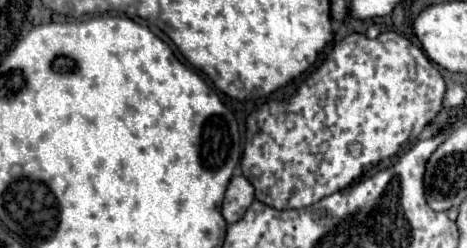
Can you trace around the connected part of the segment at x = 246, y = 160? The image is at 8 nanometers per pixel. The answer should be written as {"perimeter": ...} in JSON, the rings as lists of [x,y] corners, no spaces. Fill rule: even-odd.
{"perimeter":[[[384,32],[370,40],[350,34],[336,42],[324,62],[288,100],[270,100],[246,116],[246,142],[240,160],[242,176],[254,186],[256,200],[276,208],[310,206],[362,178],[366,166],[398,154],[442,110],[446,84],[426,54],[408,38]]]}

